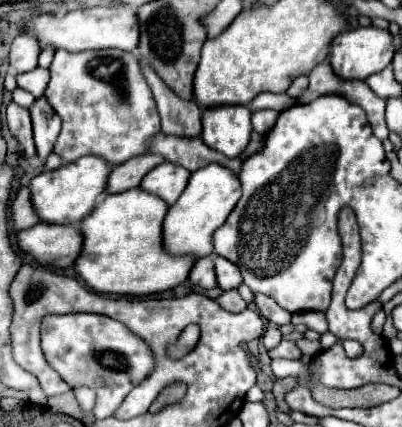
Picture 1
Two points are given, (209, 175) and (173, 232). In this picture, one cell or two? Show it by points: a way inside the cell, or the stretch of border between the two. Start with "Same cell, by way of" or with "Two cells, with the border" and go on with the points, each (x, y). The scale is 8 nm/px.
Same cell, by way of (209, 200)

